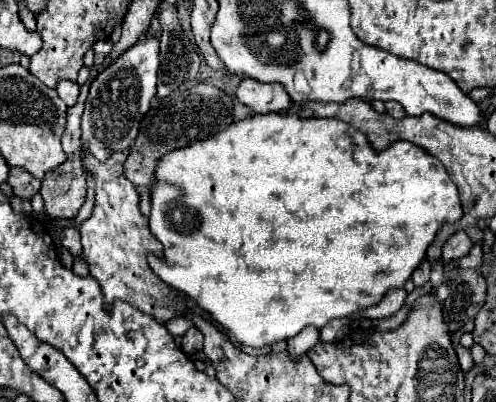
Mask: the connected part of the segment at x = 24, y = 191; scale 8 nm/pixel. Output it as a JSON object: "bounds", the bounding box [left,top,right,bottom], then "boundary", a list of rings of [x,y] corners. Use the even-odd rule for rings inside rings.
{"bounds":[8,169,40,199],"boundary":[[[10,169],[8,183],[10,183],[14,195],[20,195],[24,199],[32,199],[32,195],[40,191],[40,179],[32,177],[24,169]]]}

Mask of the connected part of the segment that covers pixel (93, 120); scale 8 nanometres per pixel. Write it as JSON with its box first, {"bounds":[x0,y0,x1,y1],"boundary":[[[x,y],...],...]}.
{"bounds":[82,39,160,161],"boundary":[[[140,39],[128,51],[124,51],[112,65],[102,69],[90,85],[86,109],[82,115],[82,145],[98,161],[106,161],[116,151],[130,149],[136,139],[140,121],[150,109],[150,101],[156,95],[156,73],[160,67],[160,39]]]}

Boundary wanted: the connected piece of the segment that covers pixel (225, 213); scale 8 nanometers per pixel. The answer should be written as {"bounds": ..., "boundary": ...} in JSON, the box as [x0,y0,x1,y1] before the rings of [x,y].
{"bounds":[148,113,462,347],"boundary":[[[266,113],[254,115],[244,121],[236,121],[226,131],[206,141],[192,143],[190,147],[176,149],[160,159],[156,167],[156,183],[152,185],[150,231],[164,245],[164,259],[156,259],[150,255],[148,263],[166,285],[196,301],[196,305],[208,311],[224,329],[228,329],[238,343],[250,347],[264,347],[292,339],[308,325],[322,329],[332,319],[352,317],[354,313],[360,313],[380,303],[384,293],[388,293],[390,289],[404,287],[404,283],[420,267],[428,247],[436,239],[438,229],[444,225],[458,225],[460,219],[462,207],[458,201],[458,189],[454,181],[448,177],[444,165],[440,165],[440,161],[436,161],[436,157],[432,157],[430,153],[424,153],[424,149],[420,149],[418,145],[412,145],[410,141],[394,141],[386,149],[376,151],[368,145],[366,137],[354,135],[354,127],[344,121],[300,119],[296,115]]]}

